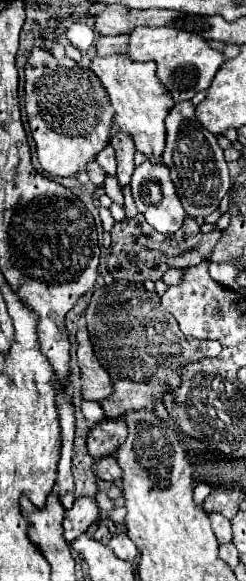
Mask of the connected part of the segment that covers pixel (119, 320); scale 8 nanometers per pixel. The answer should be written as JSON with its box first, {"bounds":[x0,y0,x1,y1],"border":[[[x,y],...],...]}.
{"bounds":[84,282,220,418],"border":[[[114,282],[98,288],[84,312],[88,322],[94,354],[108,370],[114,396],[102,400],[106,418],[124,418],[128,410],[154,410],[154,402],[174,392],[182,384],[182,368],[202,358],[218,356],[220,344],[214,340],[198,340],[184,336],[170,312],[162,310],[160,296],[148,292],[142,284]]]}

